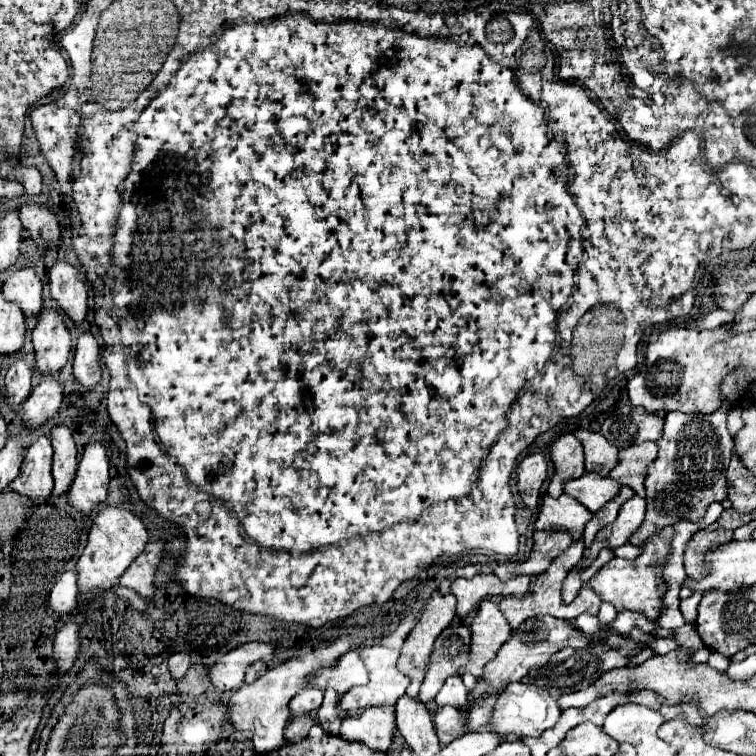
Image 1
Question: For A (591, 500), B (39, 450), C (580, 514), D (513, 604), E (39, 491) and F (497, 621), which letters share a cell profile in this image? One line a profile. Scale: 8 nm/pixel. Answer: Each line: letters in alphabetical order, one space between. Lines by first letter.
A
B E
C
D
F

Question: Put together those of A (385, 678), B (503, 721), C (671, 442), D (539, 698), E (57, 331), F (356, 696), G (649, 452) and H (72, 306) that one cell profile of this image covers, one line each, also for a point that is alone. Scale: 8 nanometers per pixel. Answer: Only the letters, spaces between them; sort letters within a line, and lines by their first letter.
A F
B D
C
E
G
H

